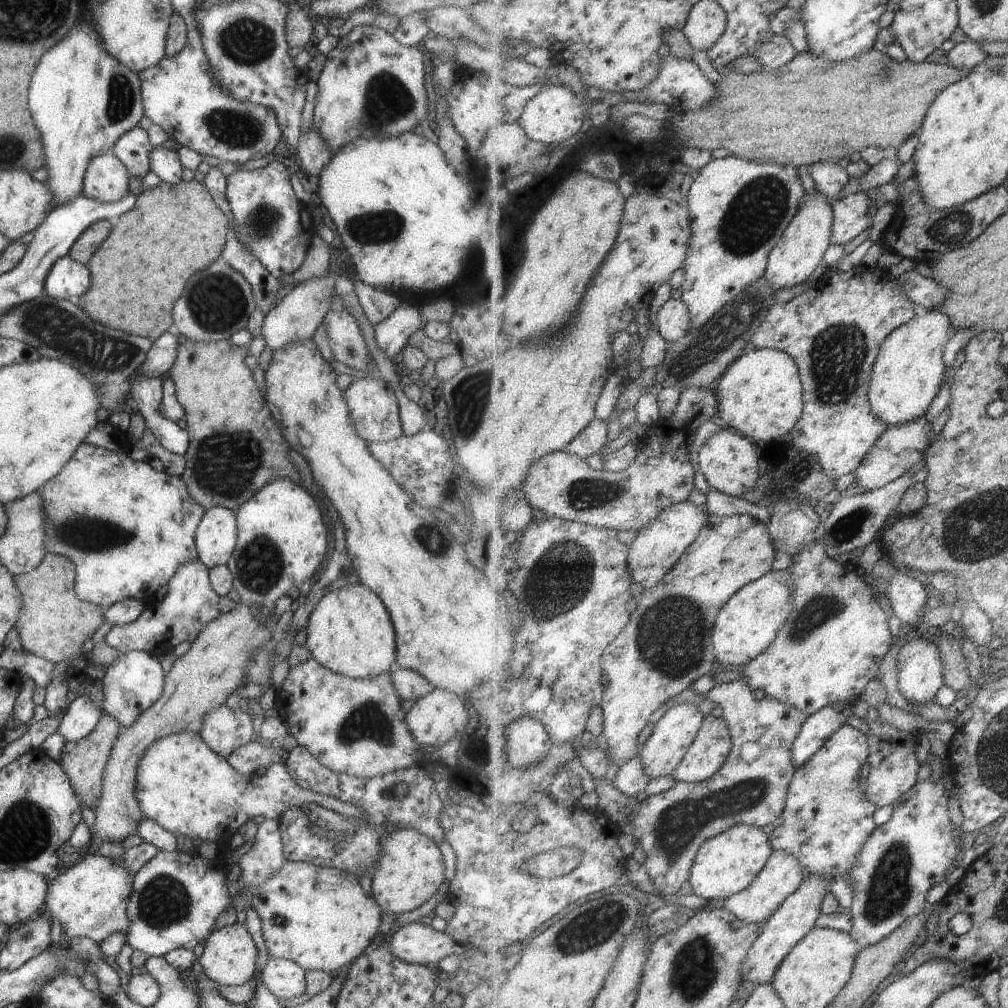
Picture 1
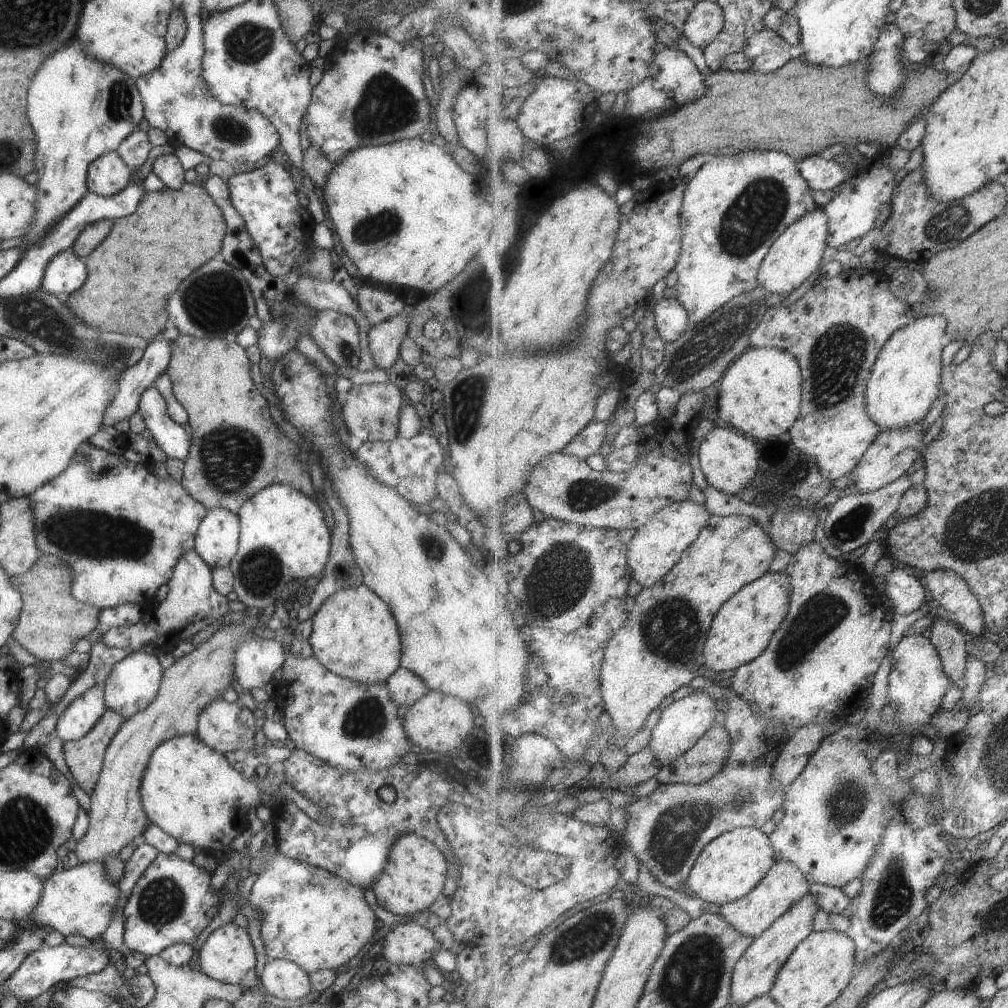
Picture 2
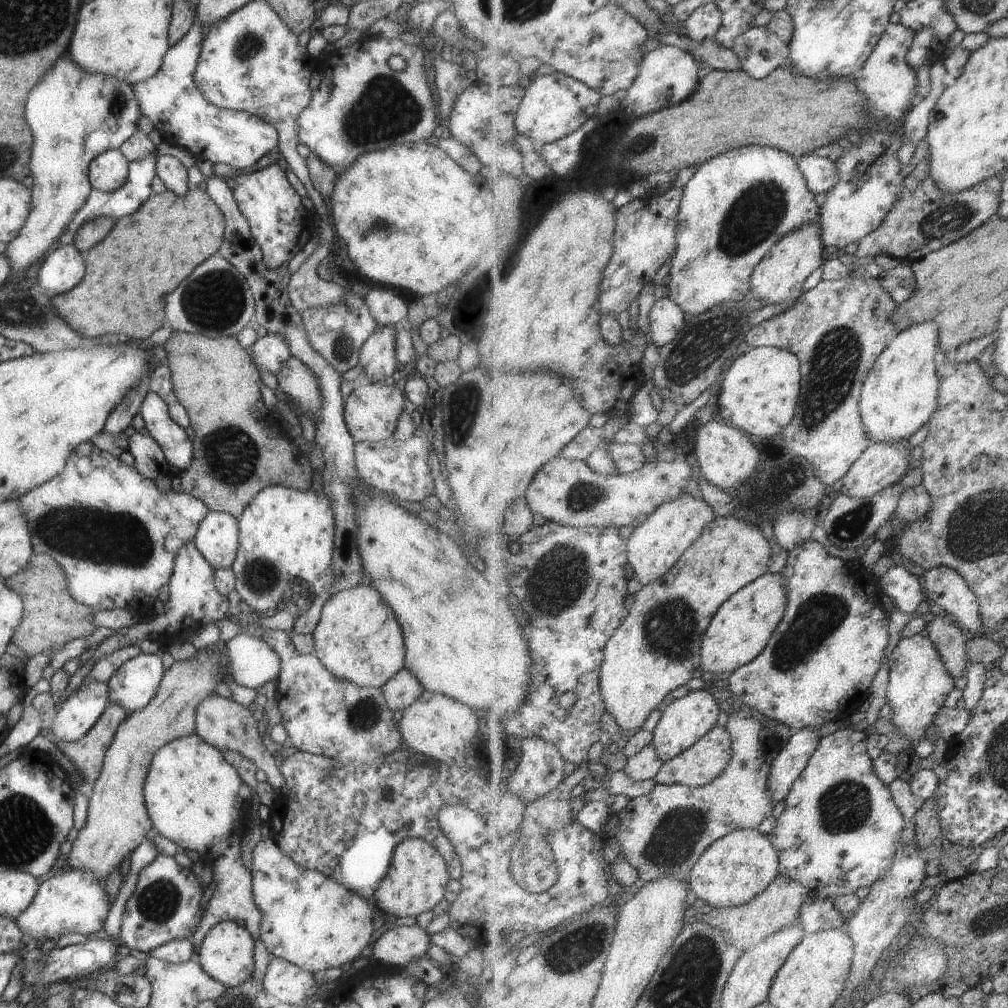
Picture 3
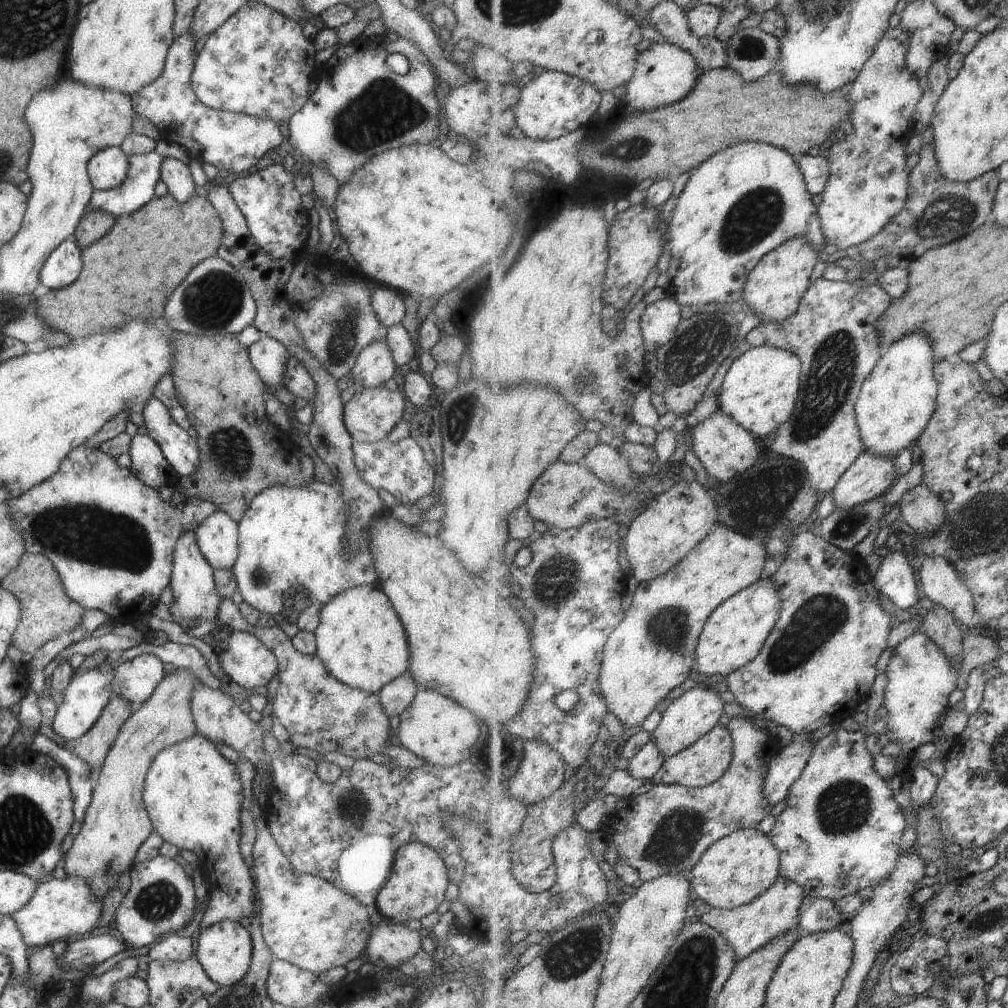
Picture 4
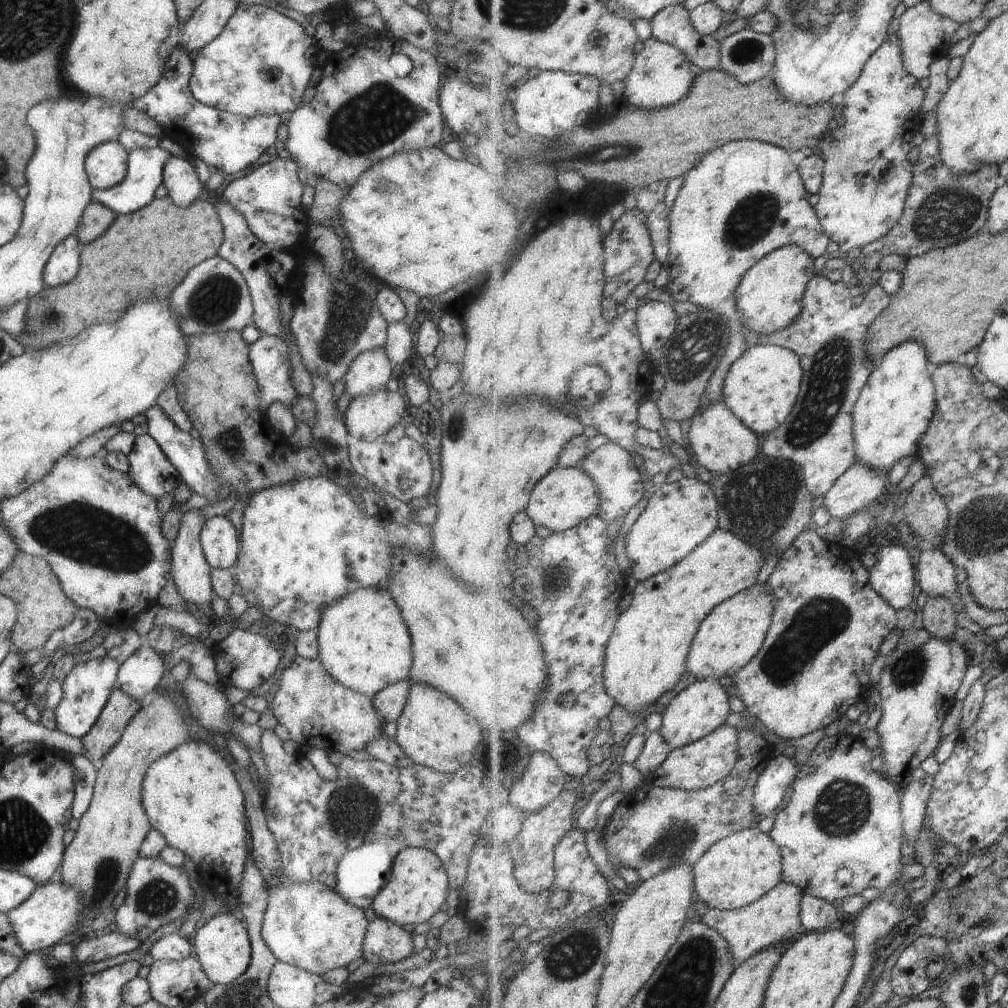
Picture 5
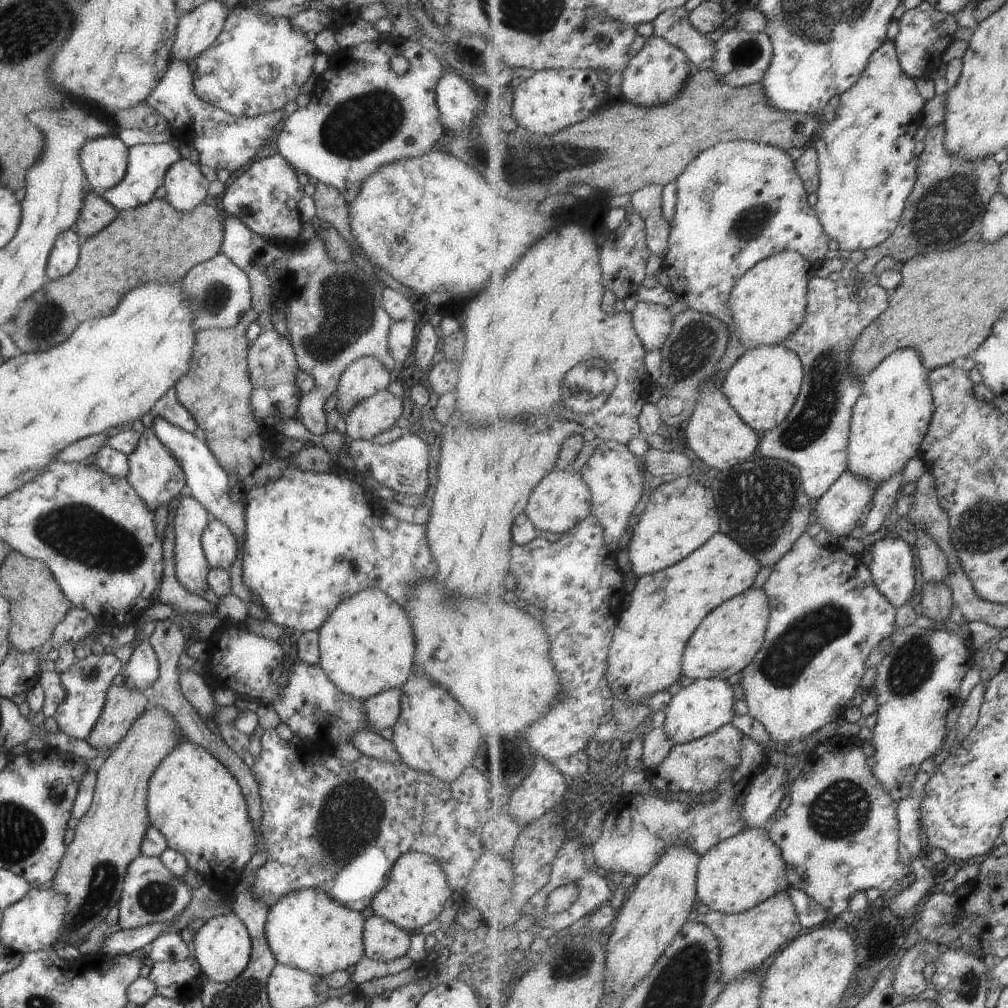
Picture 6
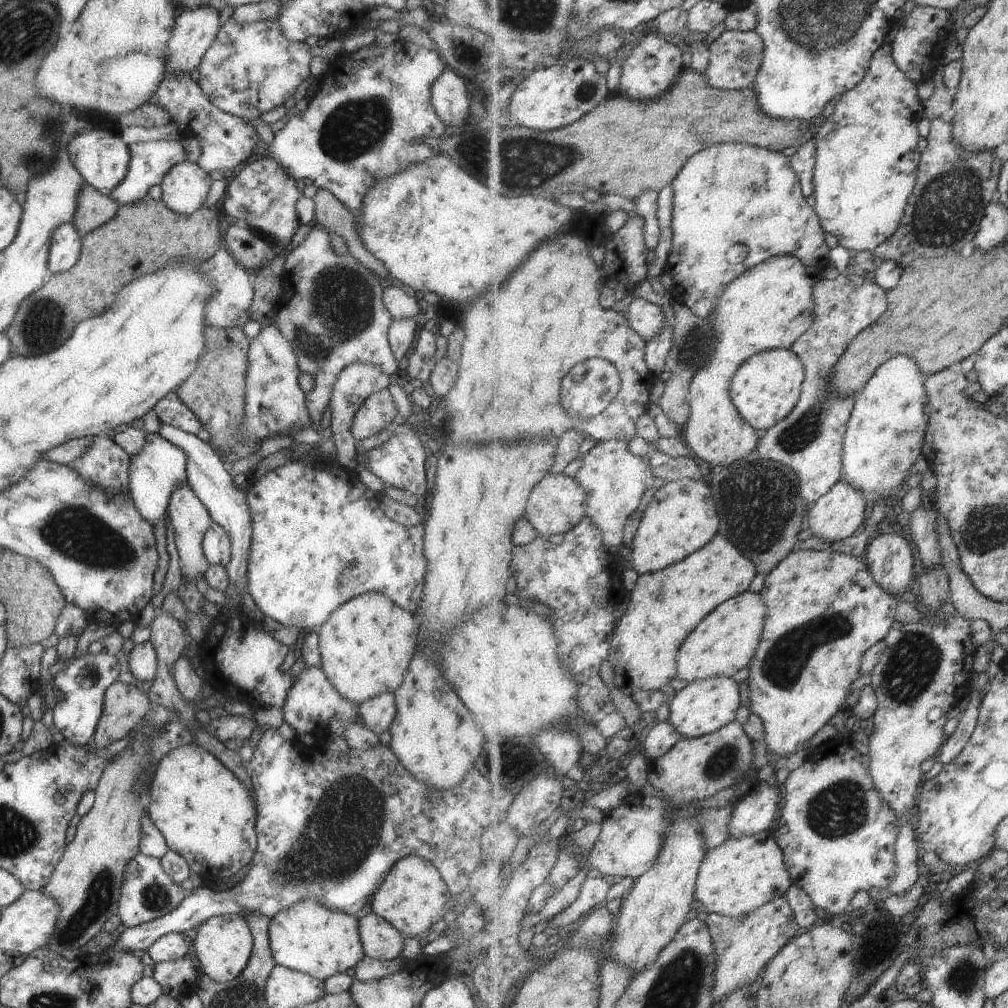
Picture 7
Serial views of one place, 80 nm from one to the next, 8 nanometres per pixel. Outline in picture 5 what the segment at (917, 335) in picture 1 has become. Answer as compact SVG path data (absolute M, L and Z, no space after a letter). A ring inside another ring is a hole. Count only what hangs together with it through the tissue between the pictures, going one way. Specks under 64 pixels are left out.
M911 340L893 348L874 366L854 408L858 461L889 472L901 458L917 456L937 408L936 385L925 346Z

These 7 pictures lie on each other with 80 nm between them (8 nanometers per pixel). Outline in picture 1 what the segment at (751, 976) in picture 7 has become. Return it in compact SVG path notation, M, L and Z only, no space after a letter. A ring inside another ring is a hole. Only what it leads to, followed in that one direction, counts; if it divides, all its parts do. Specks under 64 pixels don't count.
M774 850L765 870L757 876L755 883L751 884L745 891L727 899L723 908L727 908L737 920L743 920L745 924L764 924L785 904L789 896L801 890L805 884L803 879L803 868L795 856L781 850Z

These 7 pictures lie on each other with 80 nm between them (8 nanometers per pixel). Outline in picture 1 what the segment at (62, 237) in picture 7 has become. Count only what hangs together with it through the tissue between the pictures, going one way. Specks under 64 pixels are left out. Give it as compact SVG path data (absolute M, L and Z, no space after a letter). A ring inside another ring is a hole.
M57 258L49 268L44 281L44 292L50 298L74 300L89 287L89 270L69 258Z

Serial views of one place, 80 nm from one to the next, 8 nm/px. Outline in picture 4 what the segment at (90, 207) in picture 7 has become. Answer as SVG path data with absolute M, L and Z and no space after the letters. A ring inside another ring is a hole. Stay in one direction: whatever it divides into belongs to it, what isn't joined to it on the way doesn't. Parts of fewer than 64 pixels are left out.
M86 210L77 222L74 240L81 249L95 242L113 226L115 217L101 210Z

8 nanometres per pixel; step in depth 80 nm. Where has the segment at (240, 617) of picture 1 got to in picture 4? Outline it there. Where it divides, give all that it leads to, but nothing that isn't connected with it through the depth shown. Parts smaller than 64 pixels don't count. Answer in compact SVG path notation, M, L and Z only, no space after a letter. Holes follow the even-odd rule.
M185 668L176 669L175 672L165 675L151 692L149 699L145 700L144 704L134 707L132 716L121 725L116 740L104 757L85 816L80 822L81 829L74 836L70 849L65 853L63 866L63 872L67 876L83 878L97 900L103 900L109 890L117 888L119 876L134 864L135 852L152 832L152 825L142 800L143 781L150 763L161 750L197 733L189 704L191 690L197 684L200 684L199 680Z

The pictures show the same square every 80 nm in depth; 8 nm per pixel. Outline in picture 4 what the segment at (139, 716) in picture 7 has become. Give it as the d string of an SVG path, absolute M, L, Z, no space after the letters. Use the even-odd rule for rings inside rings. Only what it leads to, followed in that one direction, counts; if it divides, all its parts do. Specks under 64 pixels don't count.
M112 694L109 702L103 706L101 714L92 728L73 741L64 741L58 735L51 735L51 740L67 752L73 753L77 758L92 770L100 770L104 757L113 745L123 725L134 711L134 707L121 696Z

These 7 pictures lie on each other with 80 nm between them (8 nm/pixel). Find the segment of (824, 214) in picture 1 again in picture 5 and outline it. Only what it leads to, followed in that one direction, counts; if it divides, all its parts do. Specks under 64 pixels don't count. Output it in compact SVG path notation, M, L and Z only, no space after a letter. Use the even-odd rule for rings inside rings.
M785 246L771 252L761 260L737 288L737 310L743 314L742 321L747 332L773 334L795 324L804 312L804 294L808 292L809 282L814 278L813 256L803 248Z

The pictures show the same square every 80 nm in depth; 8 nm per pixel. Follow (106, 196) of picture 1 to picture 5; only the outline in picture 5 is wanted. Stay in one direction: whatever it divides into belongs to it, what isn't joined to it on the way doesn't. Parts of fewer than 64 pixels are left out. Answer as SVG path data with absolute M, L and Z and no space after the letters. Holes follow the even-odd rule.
M117 140L101 142L85 152L83 168L91 189L107 189L123 180L128 153Z

